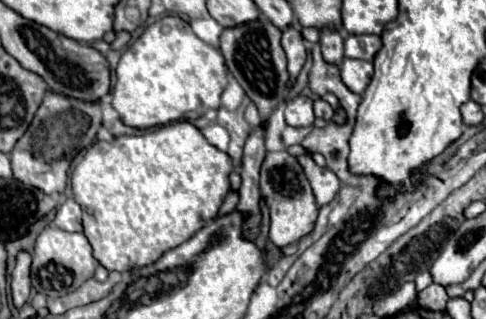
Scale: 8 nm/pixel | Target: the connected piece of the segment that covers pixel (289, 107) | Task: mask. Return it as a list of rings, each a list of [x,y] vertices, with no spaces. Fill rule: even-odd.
[[[294,97],[292,101],[286,103],[284,107],[284,117],[286,123],[292,127],[310,127],[314,125],[314,111],[312,111],[312,99],[308,97]]]

